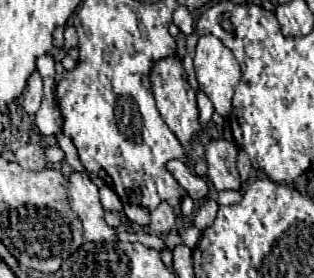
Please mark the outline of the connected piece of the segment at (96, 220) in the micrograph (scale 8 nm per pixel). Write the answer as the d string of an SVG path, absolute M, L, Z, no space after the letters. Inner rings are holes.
M71 172L71 176L67 178L69 180L69 202L71 202L71 208L73 212L77 212L77 216L81 218L83 222L83 236L87 242L105 242L105 240L119 240L117 236L119 234L125 234L125 232L117 232L113 230L105 218L103 218L103 206L99 202L99 190L97 186L89 180L89 176L85 176L83 172Z

